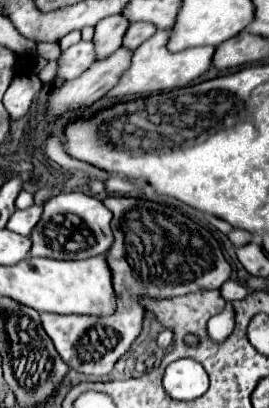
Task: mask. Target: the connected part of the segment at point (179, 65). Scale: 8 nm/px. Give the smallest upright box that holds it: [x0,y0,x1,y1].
[108,30,216,100]

